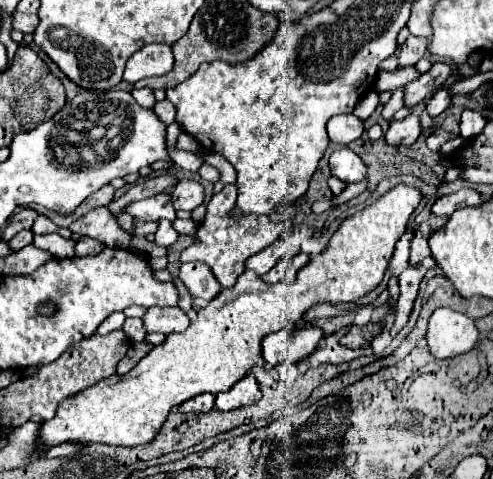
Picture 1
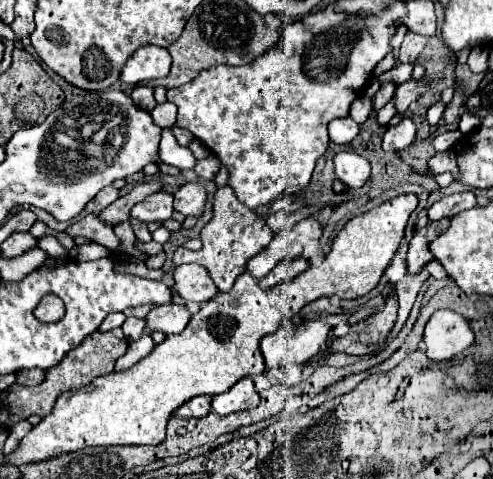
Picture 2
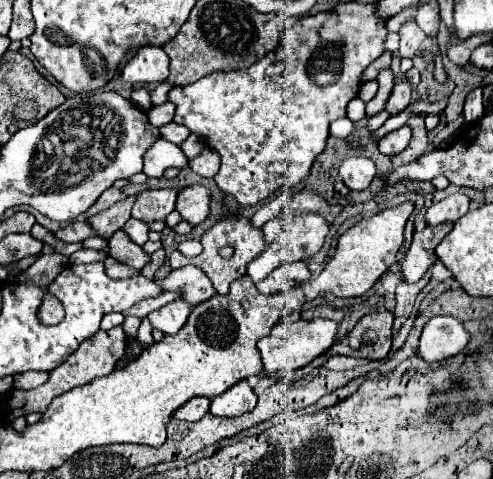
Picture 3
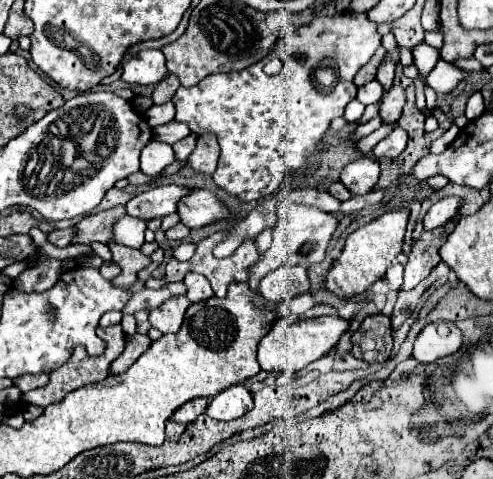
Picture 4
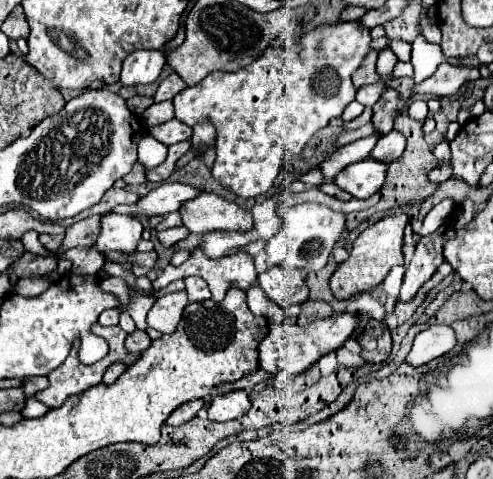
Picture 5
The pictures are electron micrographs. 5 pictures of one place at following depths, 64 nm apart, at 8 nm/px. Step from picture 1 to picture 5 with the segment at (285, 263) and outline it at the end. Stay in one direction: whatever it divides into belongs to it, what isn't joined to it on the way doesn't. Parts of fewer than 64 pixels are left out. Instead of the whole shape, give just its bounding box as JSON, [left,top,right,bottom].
[258,266,308,310]

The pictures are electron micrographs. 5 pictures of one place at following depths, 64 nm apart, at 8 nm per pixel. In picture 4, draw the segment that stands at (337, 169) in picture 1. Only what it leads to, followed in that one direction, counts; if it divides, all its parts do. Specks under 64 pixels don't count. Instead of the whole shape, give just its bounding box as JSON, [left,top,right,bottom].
[340,158,380,196]

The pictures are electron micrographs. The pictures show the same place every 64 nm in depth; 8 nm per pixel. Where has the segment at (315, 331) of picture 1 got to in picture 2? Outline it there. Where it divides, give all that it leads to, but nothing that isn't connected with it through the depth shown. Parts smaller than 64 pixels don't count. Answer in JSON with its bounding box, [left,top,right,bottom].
[260,320,330,370]

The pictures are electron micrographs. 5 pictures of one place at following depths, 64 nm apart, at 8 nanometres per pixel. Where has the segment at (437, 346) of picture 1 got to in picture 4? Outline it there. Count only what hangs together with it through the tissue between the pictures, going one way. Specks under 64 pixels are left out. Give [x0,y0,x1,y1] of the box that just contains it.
[412,322,462,364]

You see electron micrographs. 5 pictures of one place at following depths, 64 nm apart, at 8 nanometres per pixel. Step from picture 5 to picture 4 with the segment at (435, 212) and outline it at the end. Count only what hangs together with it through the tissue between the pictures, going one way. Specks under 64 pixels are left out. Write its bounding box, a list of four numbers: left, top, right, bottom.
[424,196,462,230]

